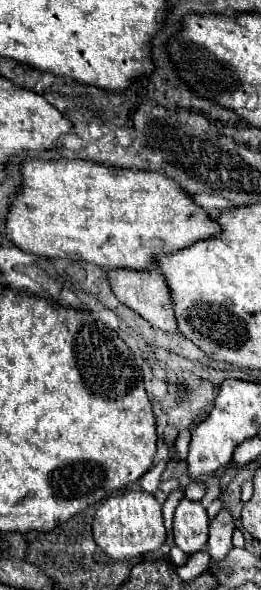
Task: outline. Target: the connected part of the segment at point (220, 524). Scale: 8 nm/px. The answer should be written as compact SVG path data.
M222 509L218 513L216 519L212 519L210 523L210 539L208 539L208 553L214 561L224 559L224 555L228 555L228 551L232 549L232 533L234 533L236 525L232 515Z

